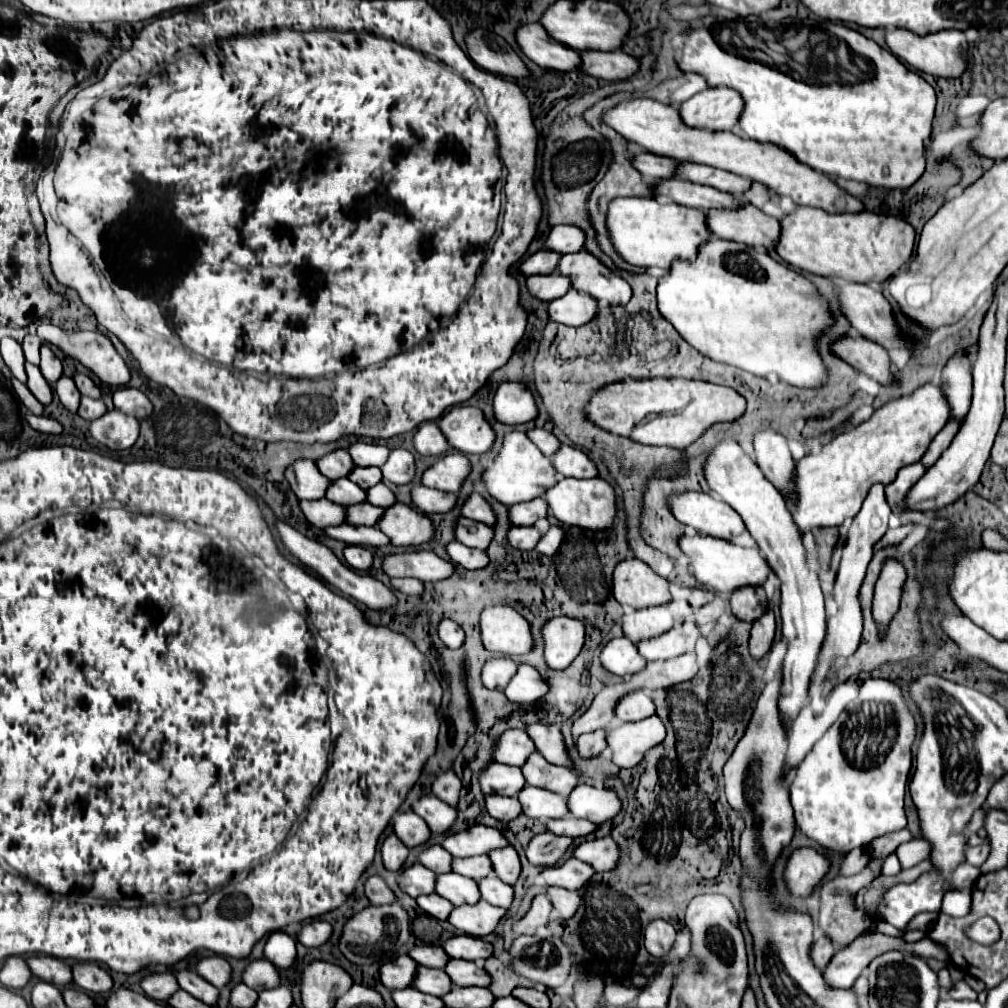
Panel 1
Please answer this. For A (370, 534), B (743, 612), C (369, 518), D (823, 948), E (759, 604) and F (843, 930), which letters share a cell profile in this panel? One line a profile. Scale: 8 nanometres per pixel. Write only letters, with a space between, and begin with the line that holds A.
A
B E
C
D
F

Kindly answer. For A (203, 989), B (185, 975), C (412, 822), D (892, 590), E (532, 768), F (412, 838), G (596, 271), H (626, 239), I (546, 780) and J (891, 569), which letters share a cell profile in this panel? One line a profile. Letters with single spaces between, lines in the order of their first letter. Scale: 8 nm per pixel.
A B
C F
D J
E I
G
H

